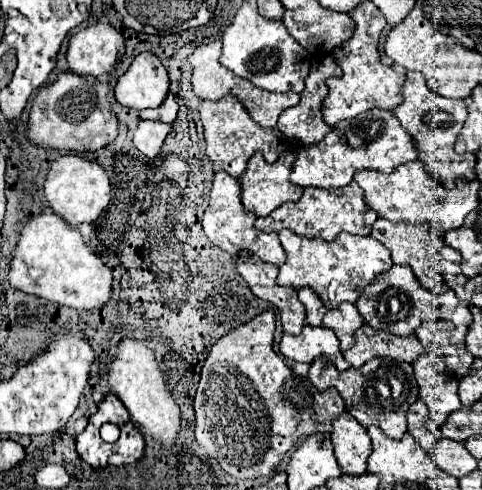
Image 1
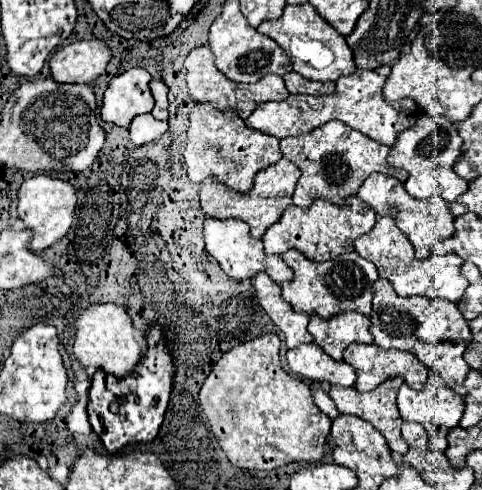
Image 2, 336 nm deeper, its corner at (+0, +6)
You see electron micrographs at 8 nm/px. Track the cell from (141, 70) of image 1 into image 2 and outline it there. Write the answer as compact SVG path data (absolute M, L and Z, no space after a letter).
M131 68L115 76L103 94L101 118L127 128L135 116L151 112L153 96L149 92L149 82L151 74L143 68Z

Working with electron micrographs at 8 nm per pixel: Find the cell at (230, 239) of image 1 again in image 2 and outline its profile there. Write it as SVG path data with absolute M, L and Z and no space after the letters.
M205 220L203 234L205 234L207 252L219 262L221 270L227 276L231 276L235 280L251 280L259 272L267 272L273 278L273 282L277 282L277 284L285 284L285 282L293 280L293 272L283 262L283 258L281 256L267 256L263 252L263 242L255 240L249 234L249 228L243 220Z

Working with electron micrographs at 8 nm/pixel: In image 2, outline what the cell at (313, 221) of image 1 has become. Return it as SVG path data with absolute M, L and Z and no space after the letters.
M357 196L347 200L347 204L349 204L347 208L341 208L341 206L333 206L327 200L315 200L315 204L307 210L289 206L285 210L285 214L281 216L281 220L265 232L265 236L263 236L265 252L281 256L283 252L293 248L293 250L299 250L301 254L305 254L313 262L333 260L335 256L347 252L349 250L347 242L355 242L357 236L369 232L377 222L375 212L371 208L367 208L367 204L363 204L363 200L359 200Z

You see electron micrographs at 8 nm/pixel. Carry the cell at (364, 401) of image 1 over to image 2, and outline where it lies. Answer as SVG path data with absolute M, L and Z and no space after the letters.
M391 378L391 380L383 382L383 384L379 384L371 392L359 392L353 386L349 386L349 388L331 386L329 396L331 396L331 400L335 402L335 406L337 406L337 410L341 414L353 414L353 416L357 416L357 418L373 424L385 436L385 440L389 442L389 446L391 446L393 452L405 454L407 452L407 442L401 438L401 422L403 420L401 420L399 410L397 410L397 390L399 390L401 384L403 384L403 378Z

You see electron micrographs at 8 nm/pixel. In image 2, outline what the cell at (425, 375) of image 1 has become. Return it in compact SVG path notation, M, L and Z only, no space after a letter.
M429 374L429 380L421 392L415 392L407 384L403 384L399 388L397 404L399 404L399 412L401 412L403 420L413 420L413 422L419 422L425 426L425 430L429 434L429 448L437 450L437 452L445 452L447 432L459 424L459 420L463 416L463 408L465 408L463 398L459 394L455 394L451 388L447 388L437 374Z

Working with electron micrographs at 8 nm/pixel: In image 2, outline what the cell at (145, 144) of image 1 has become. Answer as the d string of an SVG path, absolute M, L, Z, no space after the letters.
M151 114L135 116L133 122L131 122L131 126L129 126L131 142L133 142L135 146L153 142L153 140L157 140L161 134L165 134L165 132L167 132L167 122L155 120Z

